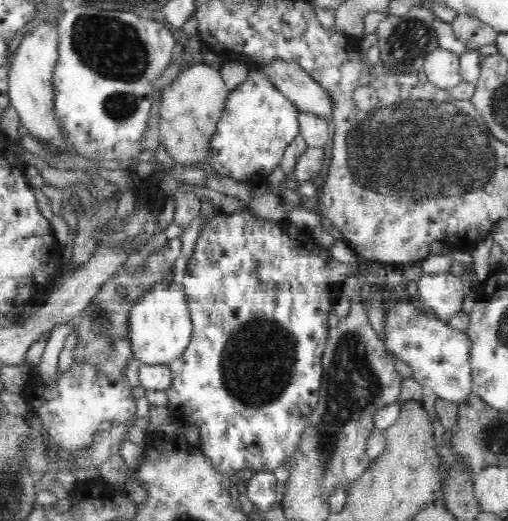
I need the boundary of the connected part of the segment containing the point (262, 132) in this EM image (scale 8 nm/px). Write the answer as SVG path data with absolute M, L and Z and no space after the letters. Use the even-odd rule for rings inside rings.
M259 70L250 71L247 79L230 93L228 101L225 103L216 134L212 139L210 165L221 176L229 176L235 180L258 179L265 181L275 168L280 167L285 149L289 147L295 137L299 136L299 115L300 112L296 104L285 97L281 91L278 91L272 80L269 79L269 75Z

